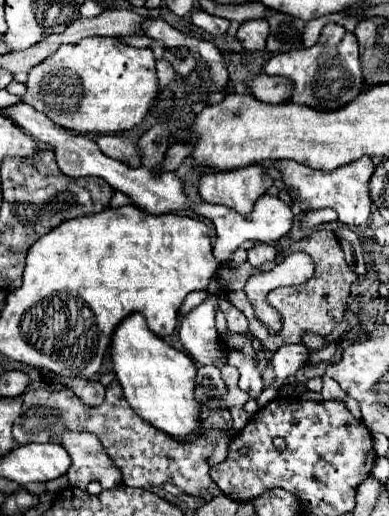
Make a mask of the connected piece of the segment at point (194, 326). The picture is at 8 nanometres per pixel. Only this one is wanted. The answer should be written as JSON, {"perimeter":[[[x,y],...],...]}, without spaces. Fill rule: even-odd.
{"perimeter":[[[206,300],[200,306],[192,308],[182,324],[180,324],[180,342],[190,352],[190,356],[200,364],[216,364],[218,368],[226,366],[228,352],[220,352],[220,344],[216,344],[218,332],[214,322],[216,302]]]}

